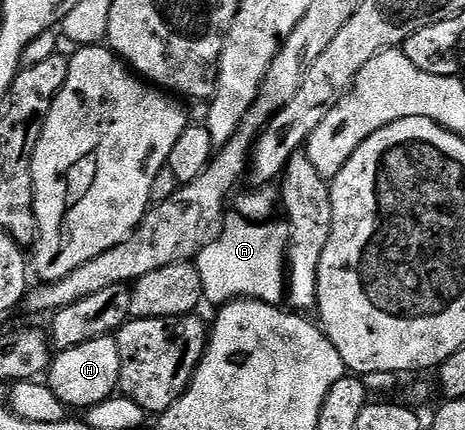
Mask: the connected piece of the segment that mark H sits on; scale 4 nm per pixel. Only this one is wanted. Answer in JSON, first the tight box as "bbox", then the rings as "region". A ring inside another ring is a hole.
{"bbox":[47,335,121,409],"region":[[[101,335],[95,341],[83,341],[83,345],[75,345],[66,351],[57,351],[52,356],[47,372],[47,384],[65,406],[69,409],[81,407],[88,409],[107,401],[115,395],[121,382],[121,366],[119,365],[119,349],[113,335]]]}

